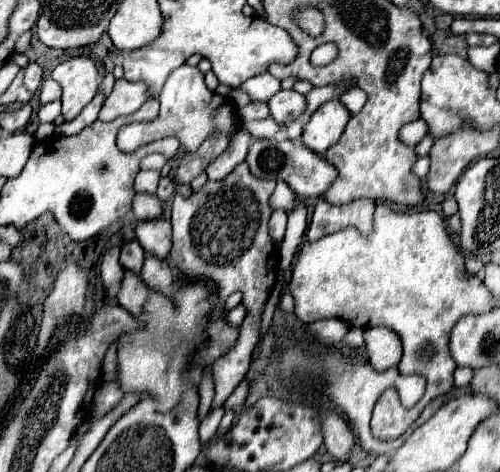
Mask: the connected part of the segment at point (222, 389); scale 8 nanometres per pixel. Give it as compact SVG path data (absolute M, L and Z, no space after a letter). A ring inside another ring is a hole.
M242 162L226 178L222 178L218 182L208 180L198 192L192 192L190 198L176 194L174 202L172 202L172 250L170 250L170 258L174 260L178 270L184 276L208 280L210 284L214 284L216 298L224 300L232 292L242 292L244 294L242 304L248 308L248 314L240 326L240 328L244 328L244 332L240 332L240 344L236 344L236 348L232 348L232 352L228 352L226 356L218 358L212 364L216 396L214 396L210 412L216 410L218 406L222 406L226 402L226 398L236 390L240 380L246 376L246 372L250 368L252 350L254 350L254 346L258 342L258 334L260 334L260 312L262 312L262 306L266 304L270 290L274 286L274 280L276 280L276 246L270 242L270 236L268 236L268 218L272 214L272 210L268 208L268 196L272 194L274 186L276 186L276 182L256 180L248 172L246 162Z

